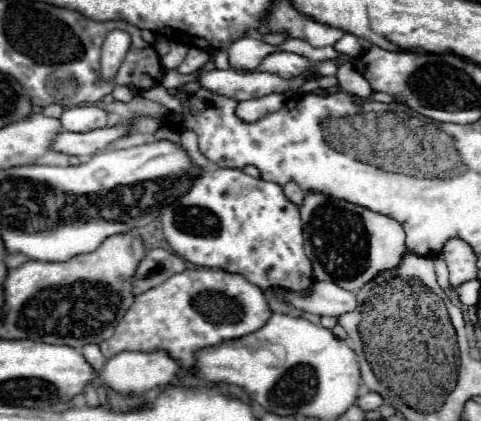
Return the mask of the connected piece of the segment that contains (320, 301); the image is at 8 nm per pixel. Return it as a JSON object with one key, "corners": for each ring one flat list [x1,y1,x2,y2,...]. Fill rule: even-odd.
{"corners":[[317,281,315,287,311,287,311,295,295,295,293,291,275,291,275,293,281,293,293,307,315,315,339,317,343,313,351,313,357,309,355,293,341,289,337,283]]}

